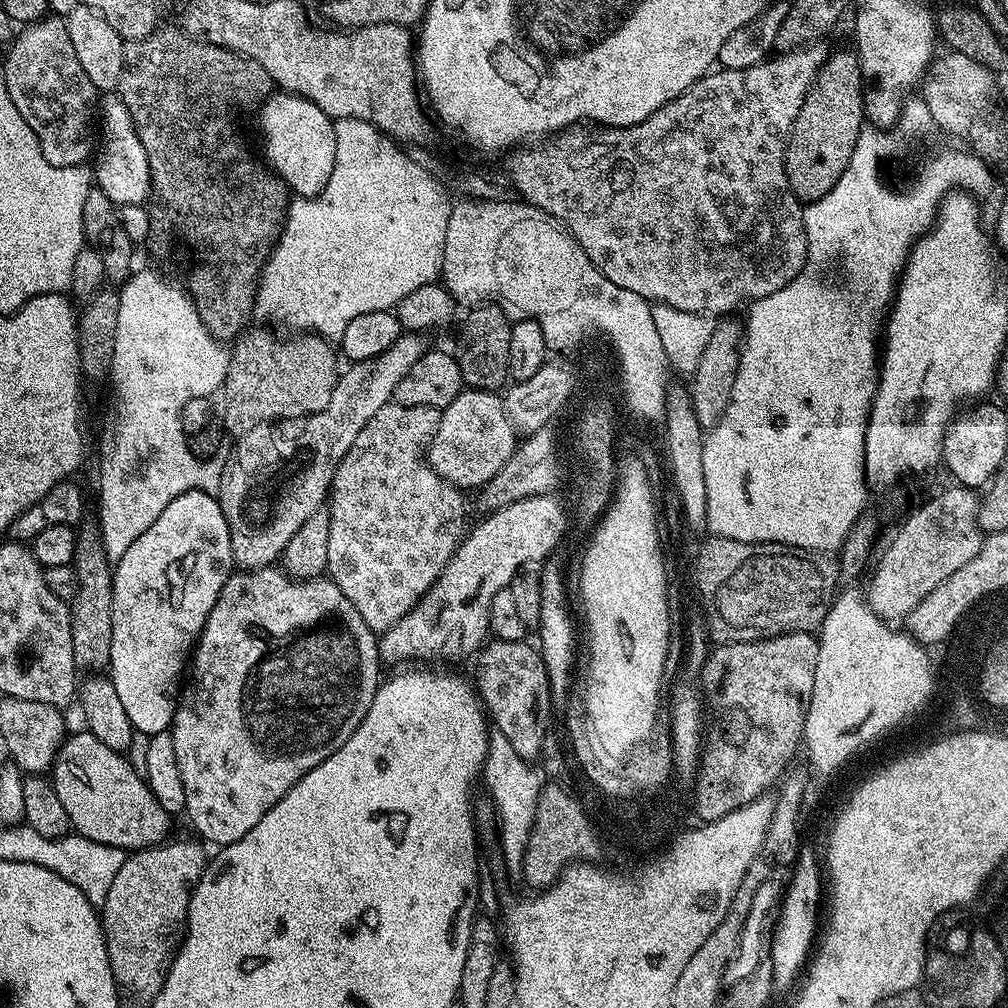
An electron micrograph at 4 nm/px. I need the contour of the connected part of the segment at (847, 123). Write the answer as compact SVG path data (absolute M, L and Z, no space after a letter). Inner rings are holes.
M833 51L824 65L816 71L816 81L808 88L806 98L798 110L798 118L792 120L792 130L788 134L788 142L784 146L784 165L786 178L792 187L792 193L802 202L811 202L822 198L842 178L842 170L850 162L850 154L861 143L860 120L864 116L864 92L860 74L860 59L855 51Z

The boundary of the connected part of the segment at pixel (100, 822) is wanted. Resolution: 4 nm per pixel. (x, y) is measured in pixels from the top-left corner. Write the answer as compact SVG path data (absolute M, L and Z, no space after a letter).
M81 730L67 737L56 752L56 761L50 769L50 779L62 807L66 809L71 831L77 836L85 836L94 842L102 842L106 846L114 846L125 850L139 850L152 848L155 844L163 844L169 839L168 831L172 828L173 817L154 798L148 788L148 782L134 765L128 761L129 757L122 752L110 750L106 742L98 742L94 734Z

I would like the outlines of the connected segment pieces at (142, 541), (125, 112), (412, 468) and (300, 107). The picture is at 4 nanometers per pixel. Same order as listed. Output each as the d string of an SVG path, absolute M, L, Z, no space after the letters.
M197 488L178 494L178 498L158 514L154 526L150 526L150 530L146 530L146 534L135 540L126 549L126 554L115 561L112 574L112 645L108 667L114 690L118 690L118 699L126 710L126 718L130 718L137 733L144 732L145 737L150 737L171 729L182 692L180 675L183 672L185 675L200 633L210 618L210 610L214 610L214 602L218 602L218 594L222 594L222 586L233 571L230 526L226 526L219 499L213 493Z
M105 91L98 100L98 128L104 131L104 145L95 153L94 184L117 206L121 204L144 204L152 190L152 175L148 169L146 150L136 133L134 122L126 102L119 91Z
M395 402L382 406L382 410L378 410L378 414L374 414L374 418L370 418L370 422L366 422L366 426L362 426L358 438L354 438L354 446L350 446L350 450L340 459L340 465L337 466L336 473L332 476L326 501L326 507L330 514L330 546L328 547L326 572L336 583L338 590L342 590L342 594L346 594L346 598L350 598L350 602L354 602L354 610L358 610L358 614L362 614L362 622L366 622L366 626L370 626L370 630L377 634L383 634L387 628L394 626L394 622L398 622L398 618L405 616L427 594L432 583L439 578L441 570L447 566L448 559L456 552L456 548L460 545L466 532L466 528L460 525L464 518L465 493L449 480L442 479L425 459L426 445L432 439L433 433L436 432L440 413L441 409L430 406L402 406Z
M283 90L274 92L261 105L260 124L268 140L267 165L276 171L301 199L319 196L334 166L334 122L318 106Z

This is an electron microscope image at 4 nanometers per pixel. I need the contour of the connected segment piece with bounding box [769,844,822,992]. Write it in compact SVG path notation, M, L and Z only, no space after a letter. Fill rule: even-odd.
M808 844L801 845L794 875L789 881L781 903L779 920L772 937L772 947L769 952L771 969L773 970L771 985L774 992L775 990L786 992L793 986L811 953L810 946L816 930L816 914L820 900L820 876L822 880L822 866L821 863L820 866L818 864L815 850Z

